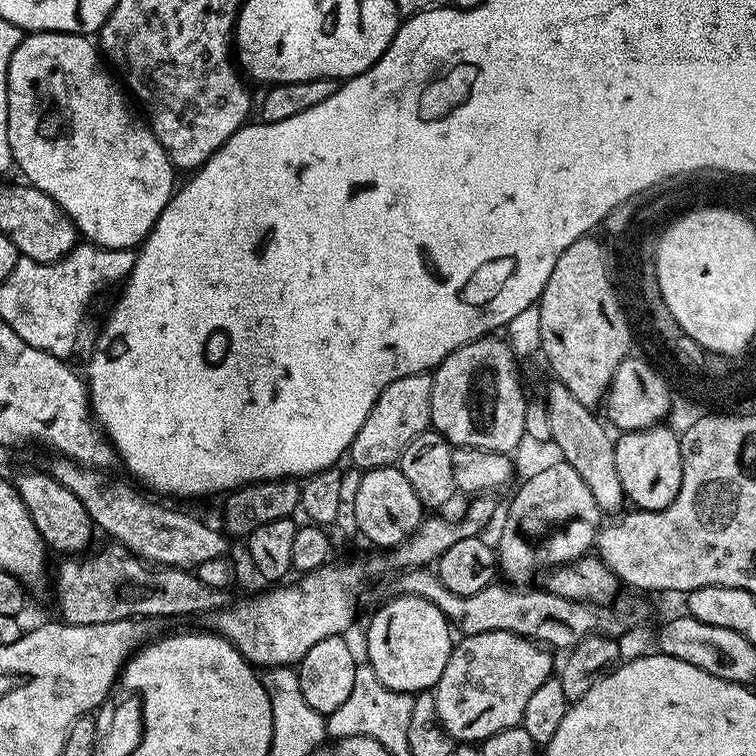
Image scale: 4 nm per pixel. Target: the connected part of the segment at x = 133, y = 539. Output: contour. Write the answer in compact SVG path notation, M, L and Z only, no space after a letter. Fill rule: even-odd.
M53 460L56 461L50 467L50 474L62 482L62 486L82 502L82 506L86 506L86 514L90 514L93 525L99 531L101 528L109 541L122 545L149 565L194 570L202 566L202 562L210 562L210 558L229 555L229 537L219 527L211 528L206 521L188 512L143 500L128 485L111 480L103 471L86 468L73 460Z

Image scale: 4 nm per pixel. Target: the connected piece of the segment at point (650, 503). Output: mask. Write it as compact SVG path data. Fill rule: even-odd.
M649 426L625 432L615 437L614 466L622 481L622 490L629 501L640 510L662 510L678 498L682 486L682 450L680 437L668 426Z

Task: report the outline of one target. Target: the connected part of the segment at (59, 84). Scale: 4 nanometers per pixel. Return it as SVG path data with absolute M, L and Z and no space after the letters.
M34 32L25 35L21 39L18 50L14 50L14 58L10 58L10 70L8 71L10 150L12 151L15 167L18 172L20 168L21 174L25 176L21 177L31 187L37 188L39 192L49 196L72 219L77 233L87 243L94 244L97 248L136 248L143 244L145 238L152 233L152 227L158 222L162 210L171 202L174 189L178 184L178 179L176 180L177 173L168 160L162 142L158 142L158 138L152 133L152 129L139 115L136 117L132 113L132 108L128 105L129 97L126 95L125 89L118 83L117 77L106 67L97 45L93 41L91 44L88 40L91 39L87 35L74 32Z

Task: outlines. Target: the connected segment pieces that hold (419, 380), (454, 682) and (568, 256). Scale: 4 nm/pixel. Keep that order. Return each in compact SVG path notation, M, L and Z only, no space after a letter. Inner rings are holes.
M427 372L410 374L406 378L398 378L378 394L370 414L366 414L366 422L362 422L362 430L354 438L350 449L350 460L360 470L370 468L391 468L399 461L402 450L418 438L418 434L429 431L432 422L432 377Z
M494 630L486 634L461 635L453 643L452 653L446 662L446 670L442 670L442 678L438 678L434 695L438 706L440 725L458 742L483 742L507 728L521 727L526 702L542 682L553 679L553 653L547 647L534 640L527 640L506 630Z
M589 234L566 246L538 301L541 310L540 352L548 359L548 368L556 375L555 379L562 386L566 386L566 390L570 390L570 394L574 394L574 398L578 398L582 406L590 409L595 409L596 403L599 400L601 403L607 397L614 370L618 370L620 363L627 360L633 351L632 336L634 337L634 328L629 317L623 306L613 300L608 281L604 280L610 273L610 266L604 261L603 246L594 237L595 235Z

